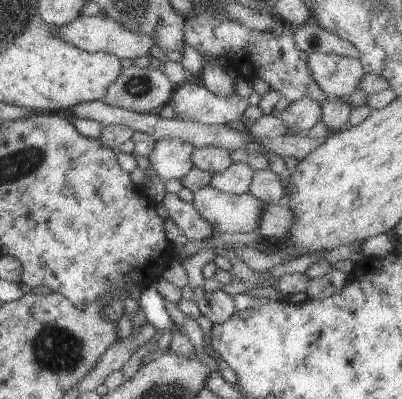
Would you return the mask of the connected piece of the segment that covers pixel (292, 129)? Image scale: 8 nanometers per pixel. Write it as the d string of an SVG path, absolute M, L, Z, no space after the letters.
M303 96L295 102L289 102L289 106L279 116L287 124L288 134L295 136L313 128L320 121L321 113L321 103L311 100L309 96Z

